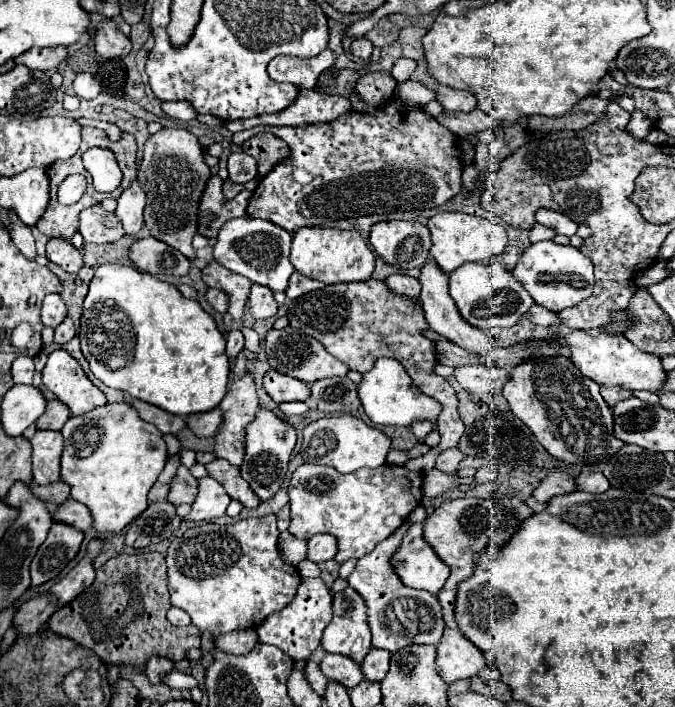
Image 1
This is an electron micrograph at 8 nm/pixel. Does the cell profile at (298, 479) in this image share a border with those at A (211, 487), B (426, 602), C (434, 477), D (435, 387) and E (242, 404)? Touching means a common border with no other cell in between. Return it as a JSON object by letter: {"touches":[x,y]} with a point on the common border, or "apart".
{"A":"apart","B":{"touches":[381,541]},"C":{"touches":[420,486]},"D":{"touches":[413,470]},"E":"apart"}

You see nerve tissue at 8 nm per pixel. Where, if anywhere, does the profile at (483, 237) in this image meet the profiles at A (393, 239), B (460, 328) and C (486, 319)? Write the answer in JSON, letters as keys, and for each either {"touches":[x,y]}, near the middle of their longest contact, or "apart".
{"A":{"touches":[430,240]},"B":{"touches":[438,267]},"C":{"touches":[464,263]}}

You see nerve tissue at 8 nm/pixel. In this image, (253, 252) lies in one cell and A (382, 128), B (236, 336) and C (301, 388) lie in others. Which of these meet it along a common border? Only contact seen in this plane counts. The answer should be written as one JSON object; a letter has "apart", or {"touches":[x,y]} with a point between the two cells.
{"A":{"touches":[270,222]},"B":"apart","C":"apart"}

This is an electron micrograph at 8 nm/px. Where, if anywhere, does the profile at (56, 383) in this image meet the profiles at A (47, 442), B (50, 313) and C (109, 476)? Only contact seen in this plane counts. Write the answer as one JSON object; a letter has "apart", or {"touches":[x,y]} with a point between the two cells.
{"A":"apart","B":"apart","C":{"touches":[89,410]}}

